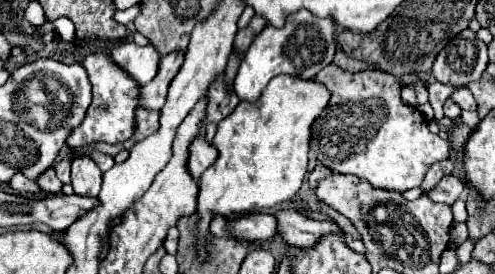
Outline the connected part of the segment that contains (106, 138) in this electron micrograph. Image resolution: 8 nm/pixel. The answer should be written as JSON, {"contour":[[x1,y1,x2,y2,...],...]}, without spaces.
{"contour":[[88,55,86,57,86,71,92,83,92,103,86,111,86,119,74,133,68,137,68,147,82,147,94,141,104,143,120,143,126,141,134,131,134,111,138,107,138,83,128,77,118,65,110,61,106,55]]}

